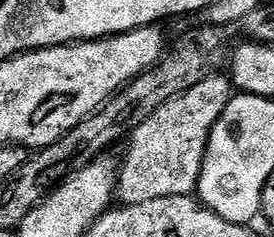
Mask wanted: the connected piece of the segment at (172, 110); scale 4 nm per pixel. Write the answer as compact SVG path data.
M217 74L198 86L170 98L142 126L130 133L128 153L119 165L116 191L121 205L150 202L154 198L192 196L202 170L206 146L222 110L231 102L234 85L227 75Z

